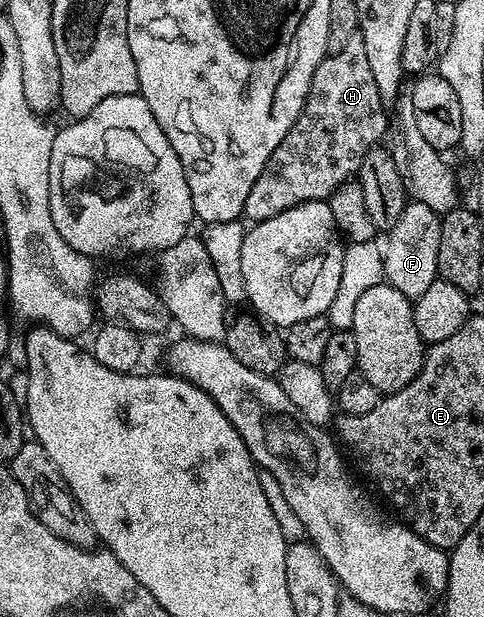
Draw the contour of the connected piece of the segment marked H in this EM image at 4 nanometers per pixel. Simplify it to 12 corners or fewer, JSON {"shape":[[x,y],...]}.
{"shape":[[360,35],[319,62],[244,219],[328,200],[389,128]]}

